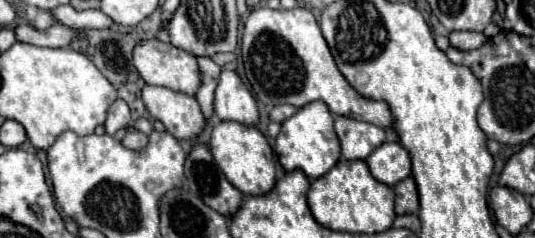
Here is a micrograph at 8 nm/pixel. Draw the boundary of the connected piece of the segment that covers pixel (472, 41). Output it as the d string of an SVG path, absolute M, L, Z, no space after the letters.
M453 31L449 35L449 41L453 47L457 47L459 51L471 51L477 49L485 43L485 35L483 33L473 33L473 31Z

